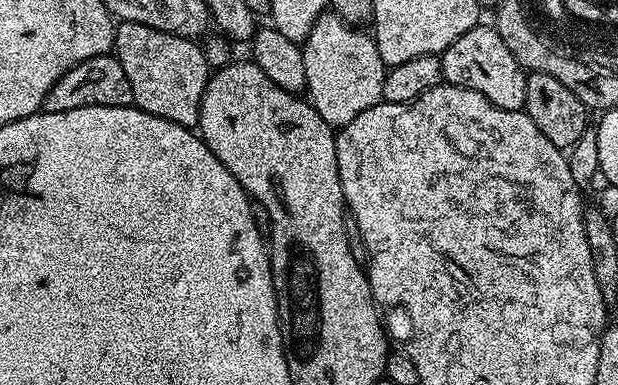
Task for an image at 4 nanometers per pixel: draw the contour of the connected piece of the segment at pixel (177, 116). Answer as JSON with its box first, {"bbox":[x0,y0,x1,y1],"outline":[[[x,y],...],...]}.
{"bbox":[114,21,209,127],"outline":[[[119,21],[115,27],[114,56],[119,58],[121,67],[131,84],[135,96],[134,104],[155,117],[164,117],[178,125],[195,127],[199,124],[199,101],[207,86],[209,66],[207,54],[194,40],[173,33],[162,33],[136,21]]]}

